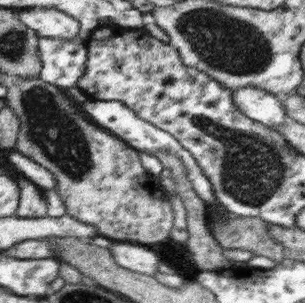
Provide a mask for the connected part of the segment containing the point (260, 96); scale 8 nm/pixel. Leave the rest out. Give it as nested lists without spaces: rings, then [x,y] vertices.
[[[241,87],[237,91],[231,91],[231,95],[239,111],[244,112],[249,119],[262,123],[268,128],[277,129],[279,125],[289,121],[278,97],[263,89]]]

